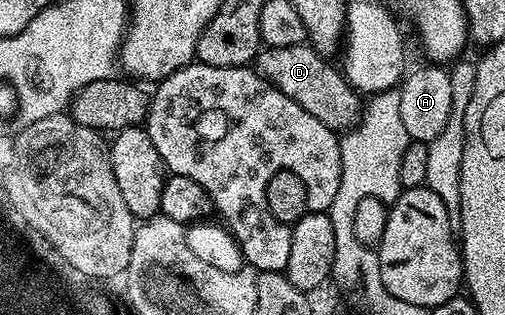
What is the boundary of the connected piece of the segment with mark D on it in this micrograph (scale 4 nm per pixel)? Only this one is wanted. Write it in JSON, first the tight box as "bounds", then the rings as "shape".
{"bounds":[254,42,362,131],"shape":[[[307,42],[281,48],[265,46],[256,56],[254,67],[282,93],[286,93],[290,101],[298,101],[298,105],[302,105],[302,109],[306,109],[310,117],[318,117],[318,121],[322,121],[322,125],[326,125],[331,131],[347,131],[362,114],[361,93],[345,79],[337,64],[335,67],[332,61],[319,55]]]}

